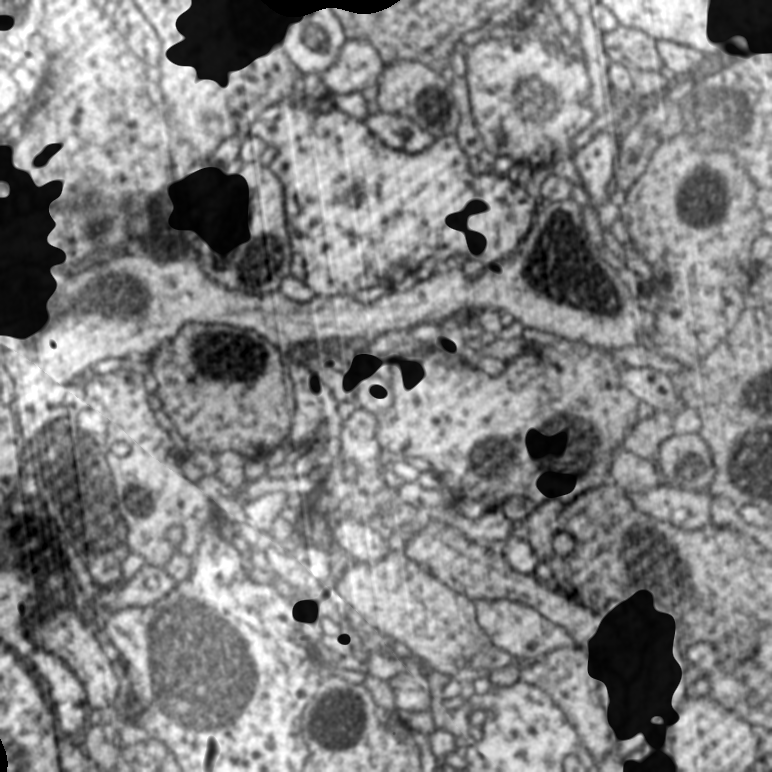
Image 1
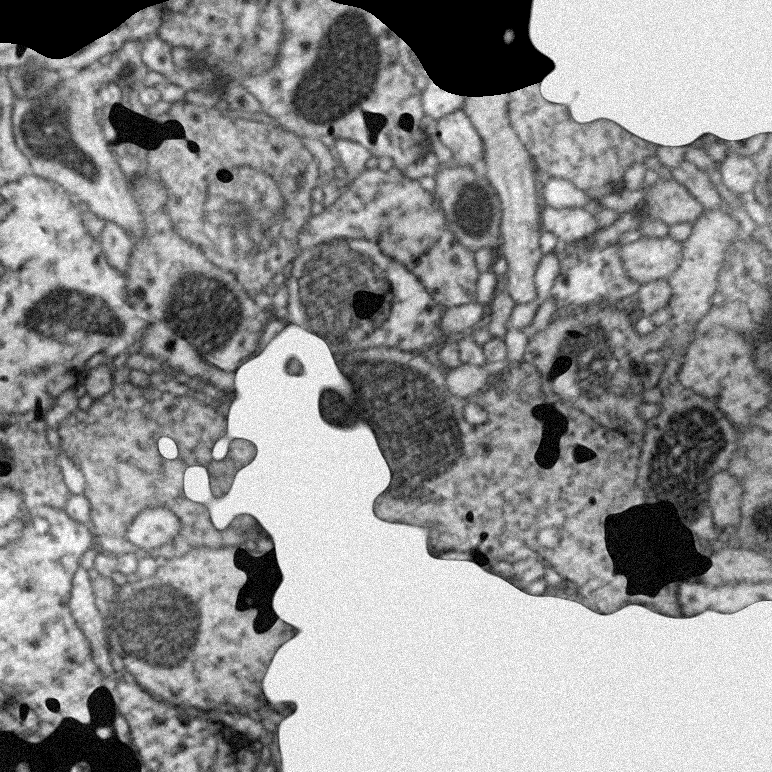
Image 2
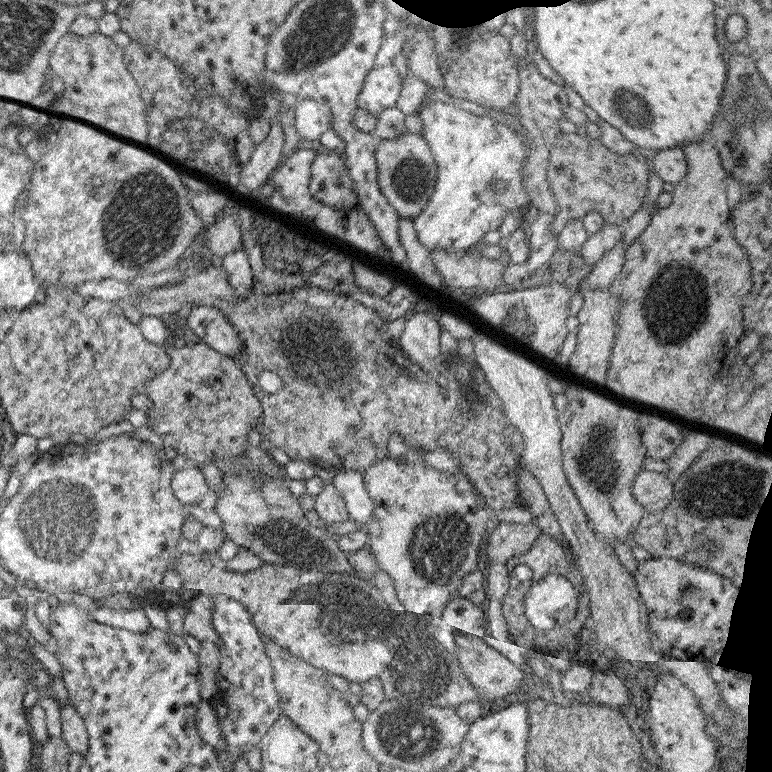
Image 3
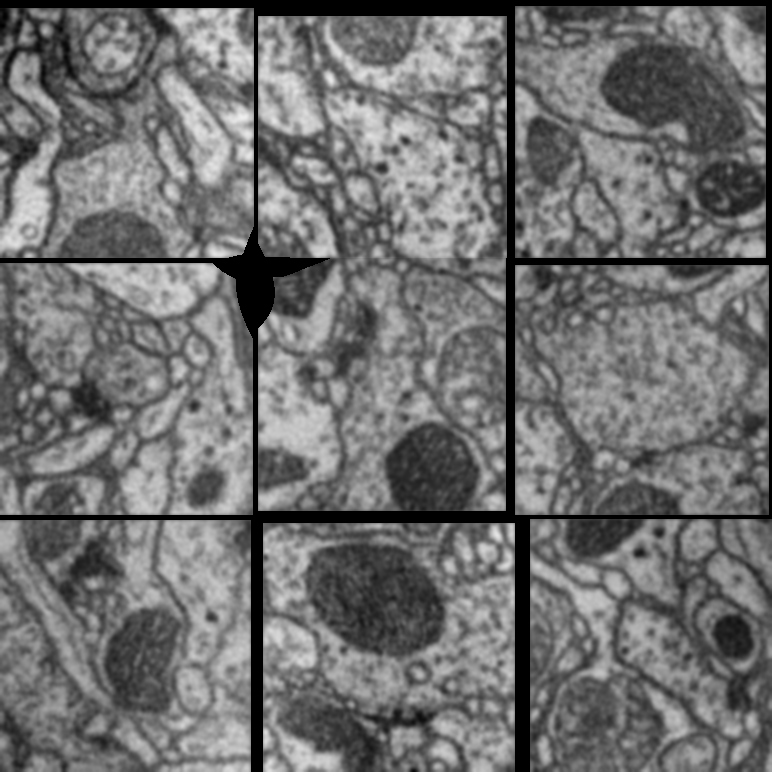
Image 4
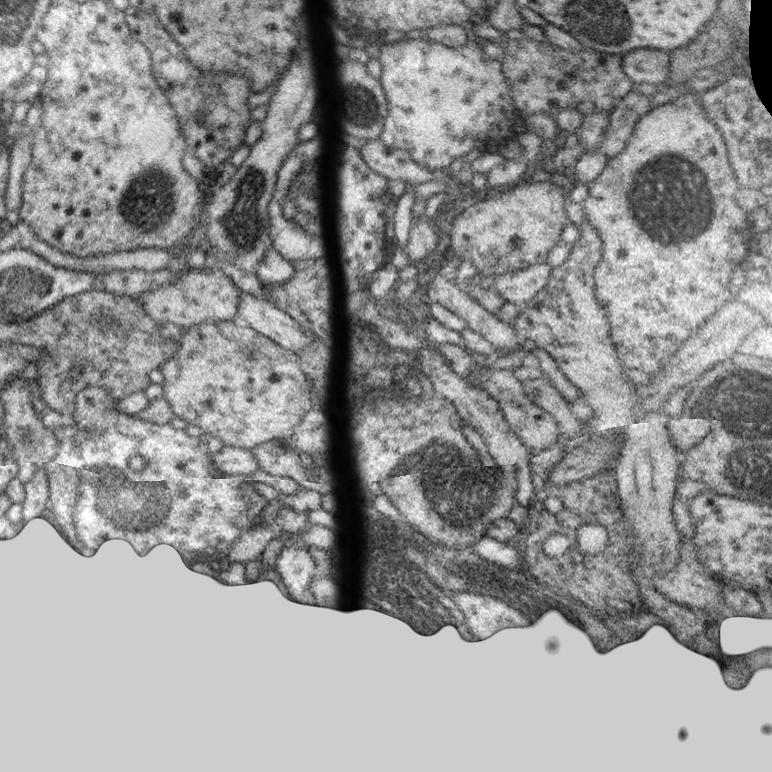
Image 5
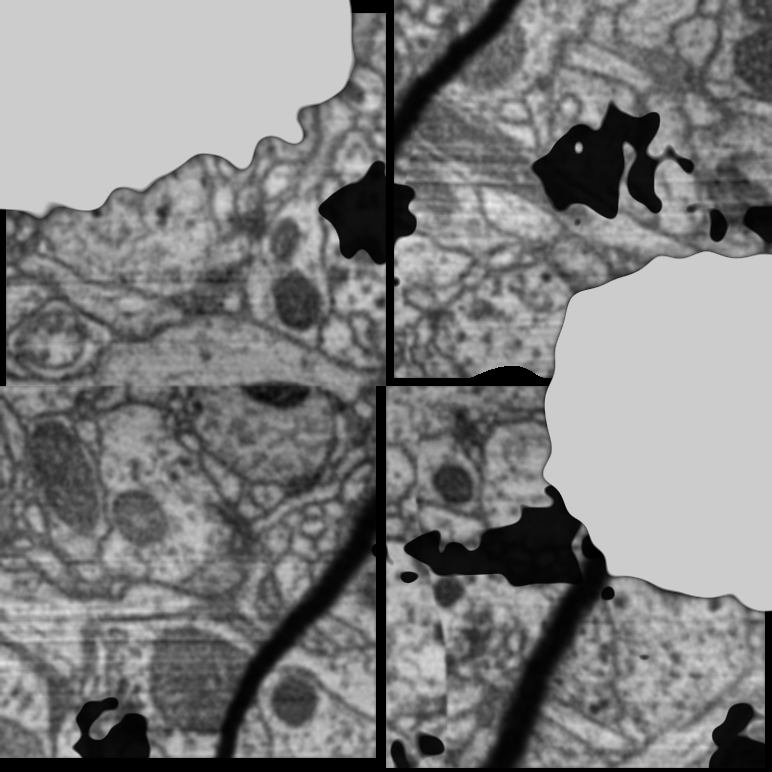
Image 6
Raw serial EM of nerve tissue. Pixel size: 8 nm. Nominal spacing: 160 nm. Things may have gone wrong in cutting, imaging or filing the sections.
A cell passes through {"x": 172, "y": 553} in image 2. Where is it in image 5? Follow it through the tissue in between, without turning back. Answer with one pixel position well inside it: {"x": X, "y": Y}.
{"x": 82, "y": 352}

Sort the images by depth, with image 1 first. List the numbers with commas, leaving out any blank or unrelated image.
1, 6, 5, 3, 4, 2

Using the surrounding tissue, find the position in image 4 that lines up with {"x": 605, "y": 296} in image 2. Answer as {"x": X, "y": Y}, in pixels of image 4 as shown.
{"x": 76, "y": 476}

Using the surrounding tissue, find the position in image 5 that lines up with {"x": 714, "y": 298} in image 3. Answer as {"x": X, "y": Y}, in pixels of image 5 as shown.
{"x": 716, "y": 197}

